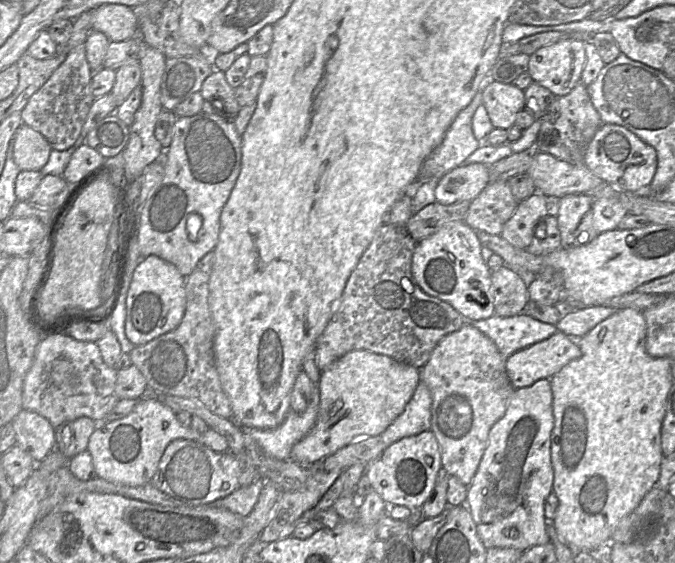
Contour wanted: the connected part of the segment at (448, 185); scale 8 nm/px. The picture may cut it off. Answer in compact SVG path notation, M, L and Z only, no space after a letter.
M462 164L437 180L435 199L444 205L474 200L489 183L489 166Z

